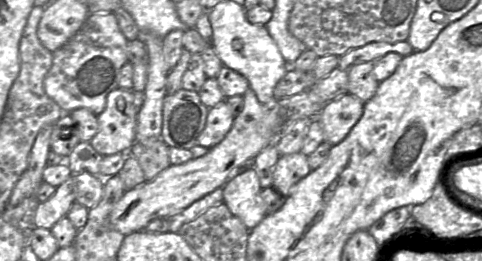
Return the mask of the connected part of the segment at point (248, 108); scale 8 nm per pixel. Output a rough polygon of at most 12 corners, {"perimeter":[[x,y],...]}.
{"perimeter":[[249,88],[205,155],[126,190],[110,213],[125,236],[217,188],[281,135]]}

